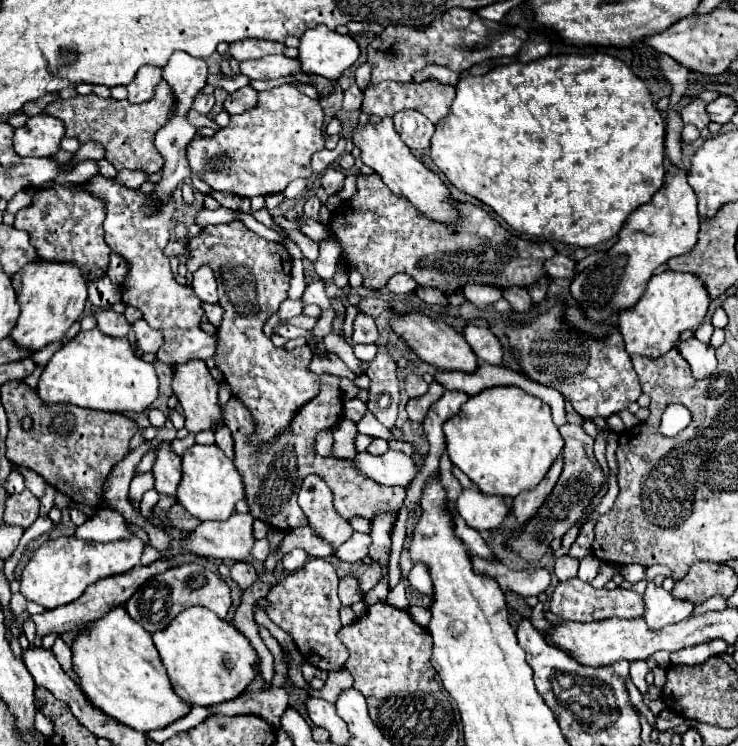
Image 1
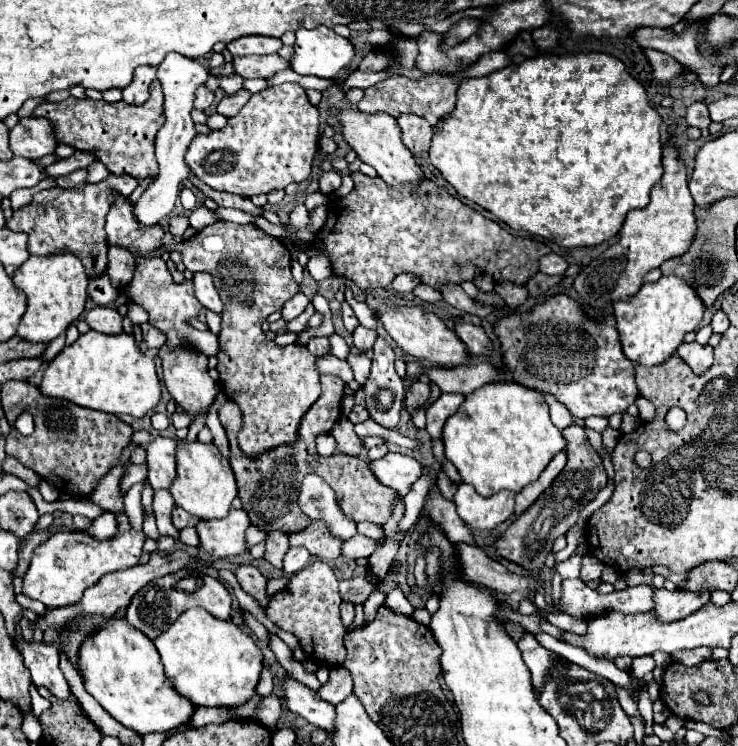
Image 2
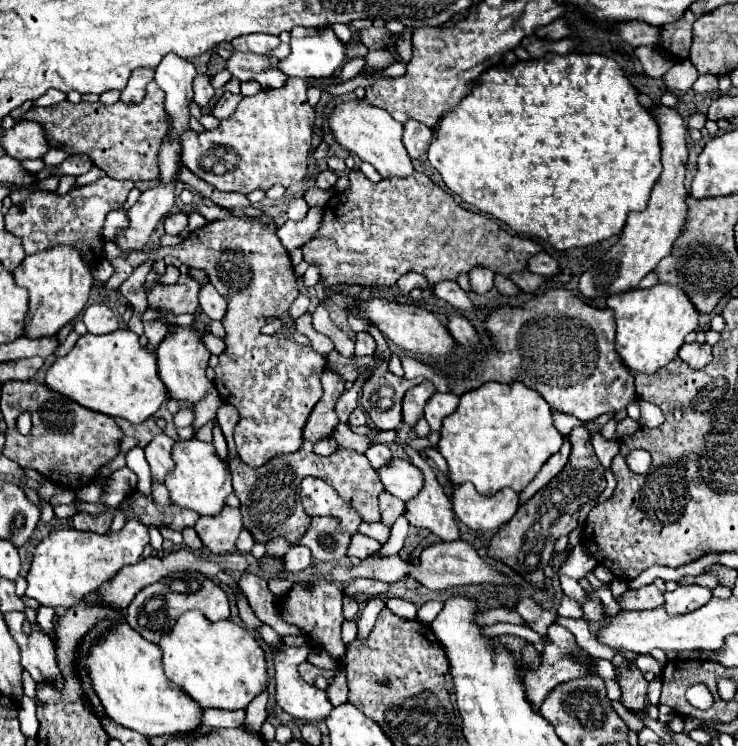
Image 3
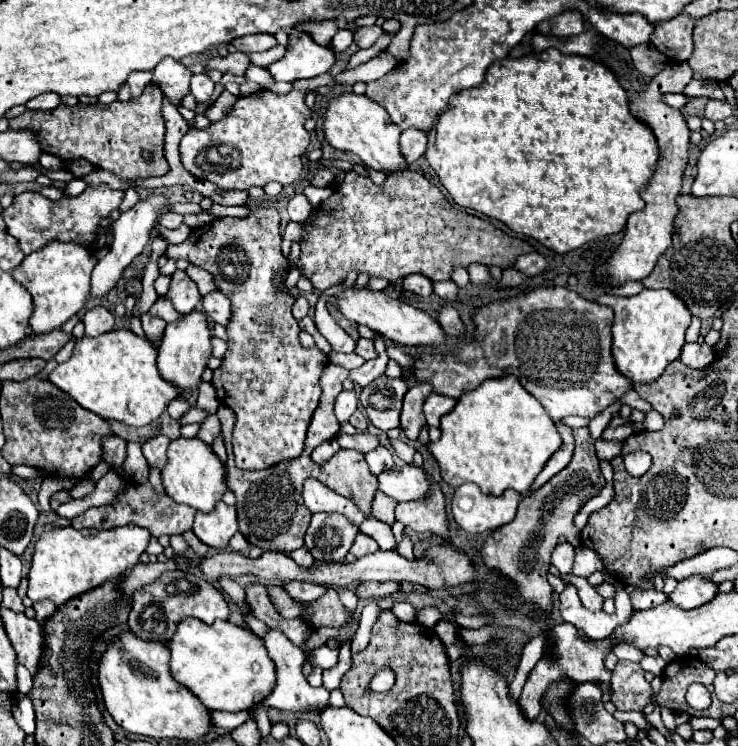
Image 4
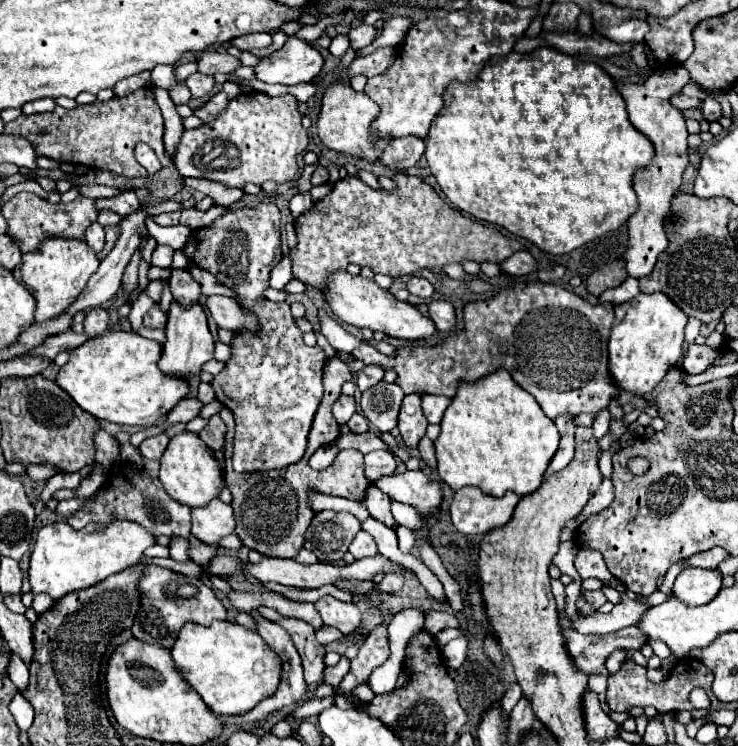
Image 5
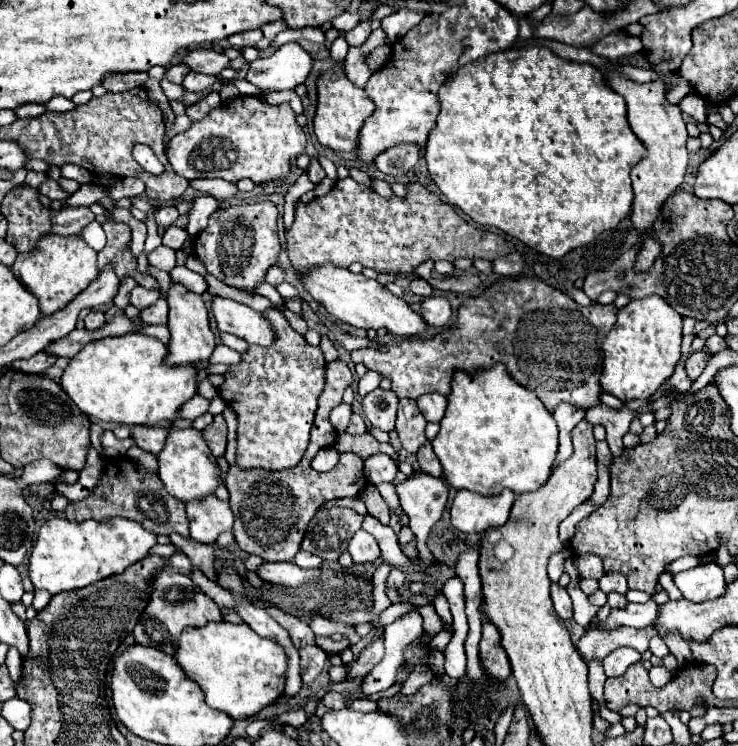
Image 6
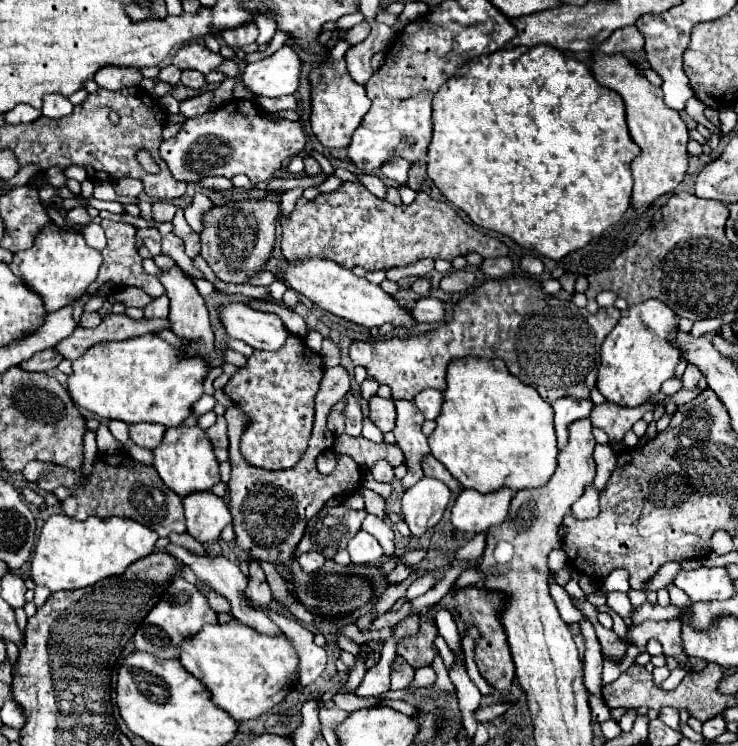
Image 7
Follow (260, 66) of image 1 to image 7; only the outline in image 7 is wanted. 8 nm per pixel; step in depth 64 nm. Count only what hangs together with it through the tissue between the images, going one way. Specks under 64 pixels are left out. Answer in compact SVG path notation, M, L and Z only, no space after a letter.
M184 44L172 58L172 64L176 68L180 68L180 70L192 68L202 74L212 72L222 62L224 62L224 58L220 54L208 50L206 46L200 46L200 44Z

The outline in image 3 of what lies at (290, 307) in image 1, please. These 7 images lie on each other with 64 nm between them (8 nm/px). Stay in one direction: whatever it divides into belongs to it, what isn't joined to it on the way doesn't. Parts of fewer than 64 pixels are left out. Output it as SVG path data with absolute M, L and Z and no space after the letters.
M300 294L300 296L294 300L292 308L290 308L290 316L292 316L292 318L298 318L298 316L306 314L306 312L308 312L308 306L310 306L310 300L308 300L304 294Z

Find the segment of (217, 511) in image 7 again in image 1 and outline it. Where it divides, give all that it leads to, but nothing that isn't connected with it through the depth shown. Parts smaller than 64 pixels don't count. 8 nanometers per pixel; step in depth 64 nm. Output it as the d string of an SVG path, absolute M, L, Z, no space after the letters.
M234 512L224 522L200 522L198 528L182 540L182 546L198 556L220 560L244 560L254 546L250 514Z

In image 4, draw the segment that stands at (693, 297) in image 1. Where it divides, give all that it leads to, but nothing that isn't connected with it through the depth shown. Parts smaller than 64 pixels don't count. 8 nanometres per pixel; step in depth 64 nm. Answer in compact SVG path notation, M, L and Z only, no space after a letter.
M642 290L630 298L602 294L595 301L614 310L612 324L612 356L616 370L632 384L654 382L666 366L680 358L684 346L684 332L690 326L692 314L684 302L668 290Z

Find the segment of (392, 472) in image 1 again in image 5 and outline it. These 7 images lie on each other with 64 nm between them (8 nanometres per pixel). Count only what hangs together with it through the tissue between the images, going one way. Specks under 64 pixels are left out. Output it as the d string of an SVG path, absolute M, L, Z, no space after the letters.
M404 470L402 474L386 476L384 480L378 480L376 486L390 498L414 506L420 516L430 516L444 500L440 482L430 480L420 470Z

